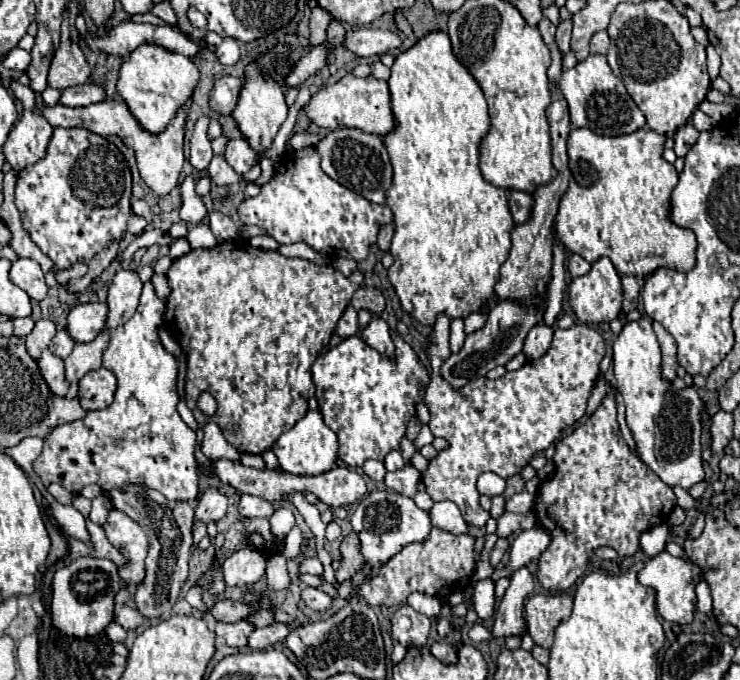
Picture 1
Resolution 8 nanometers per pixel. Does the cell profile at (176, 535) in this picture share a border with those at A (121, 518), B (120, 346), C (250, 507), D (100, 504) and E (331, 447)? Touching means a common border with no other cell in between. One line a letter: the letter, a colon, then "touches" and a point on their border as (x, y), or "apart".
A: touches (145, 536)
B: touches (149, 488)
C: apart
D: touches (110, 501)
E: apart

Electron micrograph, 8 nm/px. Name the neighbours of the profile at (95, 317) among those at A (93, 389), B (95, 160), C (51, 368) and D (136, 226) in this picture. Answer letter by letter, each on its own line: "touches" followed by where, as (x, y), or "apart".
A: apart
B: apart
C: apart
D: apart

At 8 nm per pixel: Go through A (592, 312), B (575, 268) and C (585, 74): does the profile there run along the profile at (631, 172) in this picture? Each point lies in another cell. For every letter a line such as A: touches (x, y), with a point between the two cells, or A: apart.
A: touches (611, 262)
B: touches (583, 257)
C: touches (607, 135)

